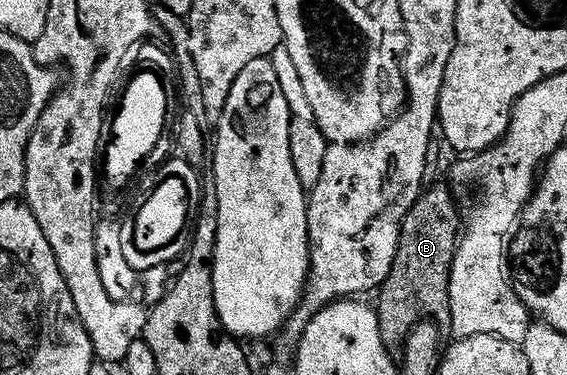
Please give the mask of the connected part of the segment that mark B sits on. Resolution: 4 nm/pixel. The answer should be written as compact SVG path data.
M446 187L423 190L402 222L396 261L392 261L390 275L382 282L376 302L380 333L388 349L401 348L416 324L441 320L441 315L443 318L443 308L447 306L447 292L450 290L450 270L464 227L463 216L458 216L455 192Z

